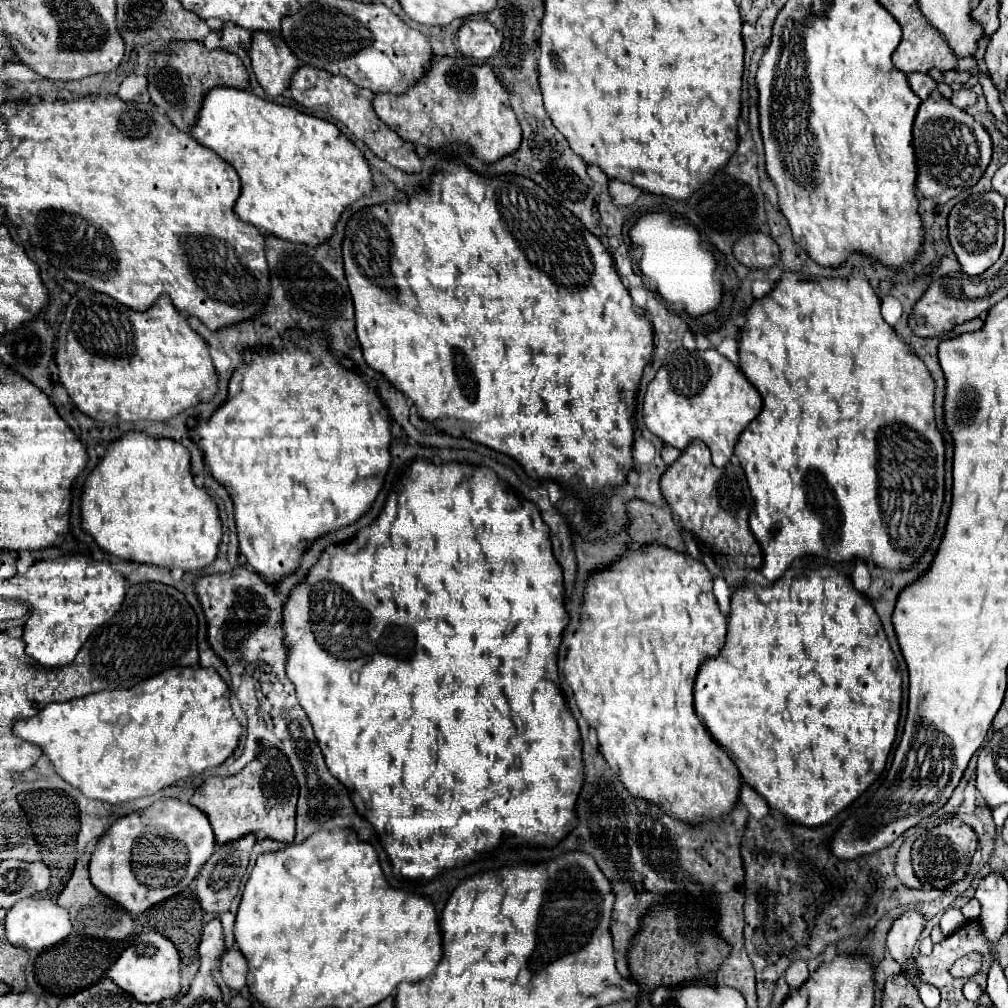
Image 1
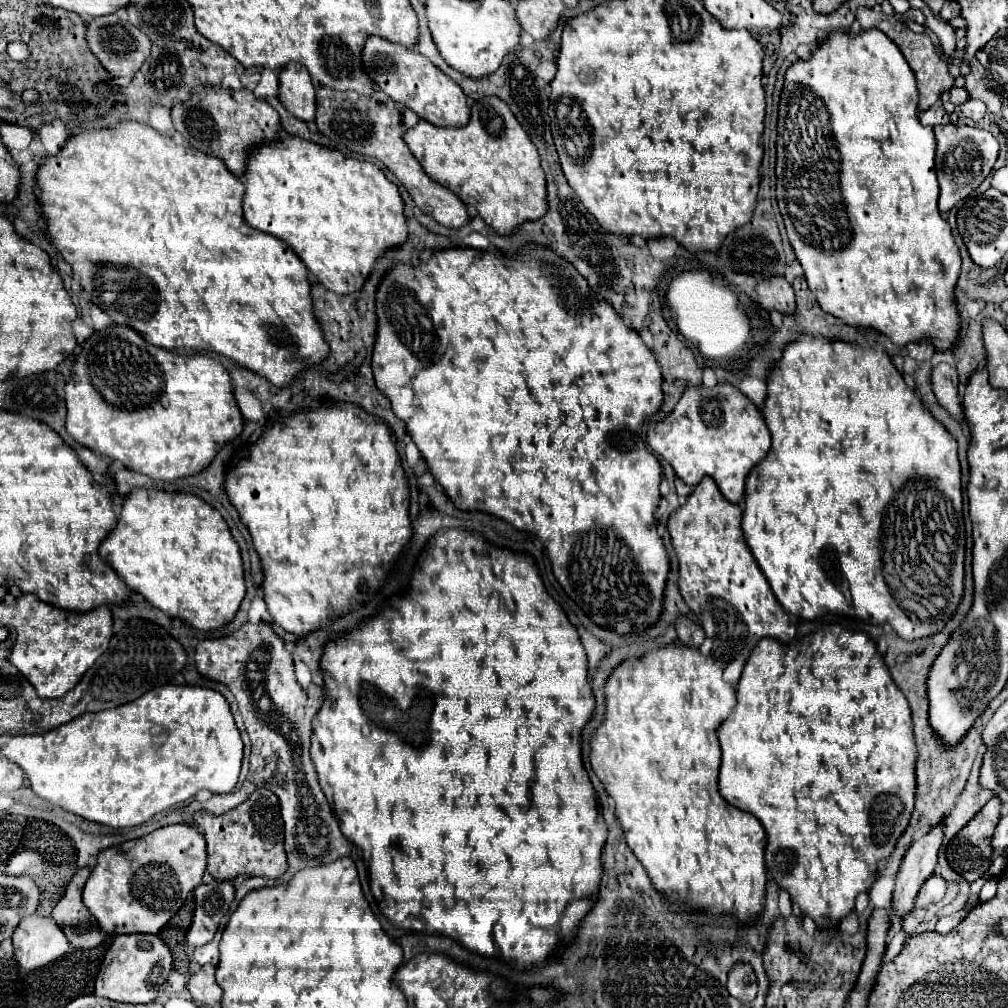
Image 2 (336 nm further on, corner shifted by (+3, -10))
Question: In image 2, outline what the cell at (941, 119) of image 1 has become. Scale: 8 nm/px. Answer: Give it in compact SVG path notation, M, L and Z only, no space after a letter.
M949 123L949 125L937 125L933 129L935 129L935 139L937 139L935 169L937 169L937 179L941 187L939 211L945 215L961 199L965 199L971 191L975 191L983 183L983 179L989 175L997 159L999 143L989 131L967 127L967 125L959 127L959 125Z

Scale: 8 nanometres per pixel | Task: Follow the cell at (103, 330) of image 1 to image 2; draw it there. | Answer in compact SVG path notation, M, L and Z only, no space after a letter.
M111 325L109 329L105 331L97 331L93 337L89 337L83 345L81 345L81 355L77 355L77 361L73 365L73 375L71 375L71 381L65 385L65 401L67 401L67 433L77 441L81 443L83 447L95 451L95 453L101 453L109 459L115 459L115 461L121 461L123 467L131 469L131 471L137 471L141 475L147 475L151 479L161 479L161 481L175 481L175 479L181 479L181 477L193 477L193 475L199 475L205 467L209 467L209 463L215 459L217 451L221 447L225 447L229 441L233 441L235 437L241 435L243 431L243 415L235 403L235 395L233 395L233 385L231 385L231 377L229 373L225 371L225 367L215 361L213 357L209 355L177 355L173 351L165 351L165 349L159 349L159 347L153 347L149 345L137 331L129 329L127 325Z

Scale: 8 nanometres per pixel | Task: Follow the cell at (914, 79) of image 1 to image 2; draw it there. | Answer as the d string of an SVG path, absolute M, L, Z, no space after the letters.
M935 105L927 111L923 111L919 115L921 119L921 125L929 125L929 127L935 127L935 125L947 125L949 123L949 115L945 113L945 109L941 105Z

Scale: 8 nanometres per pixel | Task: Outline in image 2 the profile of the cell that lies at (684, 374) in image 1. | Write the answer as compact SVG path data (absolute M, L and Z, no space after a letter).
M723 383L707 389L687 387L669 417L651 423L647 431L649 447L675 469L689 487L709 475L731 503L741 503L749 471L761 463L771 449L771 435L759 409L735 385Z

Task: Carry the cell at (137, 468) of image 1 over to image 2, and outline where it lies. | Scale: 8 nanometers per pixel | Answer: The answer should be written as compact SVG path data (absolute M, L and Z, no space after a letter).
M135 489L125 499L119 523L105 537L99 553L131 591L143 595L167 617L183 619L197 631L217 631L231 623L247 593L237 541L233 539L221 513L195 495L181 497L177 493L165 493L157 489Z

